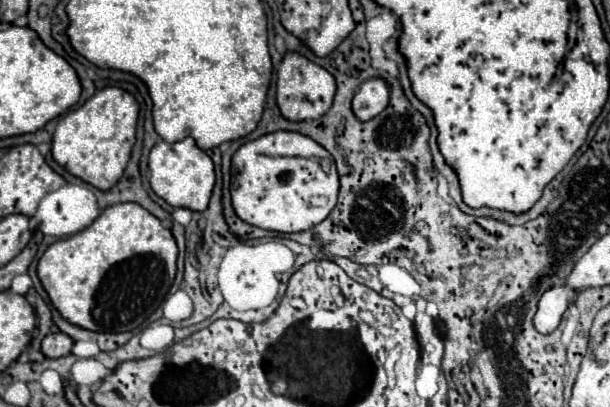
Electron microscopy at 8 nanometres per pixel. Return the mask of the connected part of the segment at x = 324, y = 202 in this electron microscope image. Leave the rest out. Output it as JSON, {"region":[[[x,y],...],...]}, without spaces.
{"region":[[[298,132],[264,134],[242,144],[232,156],[232,208],[240,220],[264,230],[292,234],[314,228],[336,206],[338,186],[334,158]]]}

